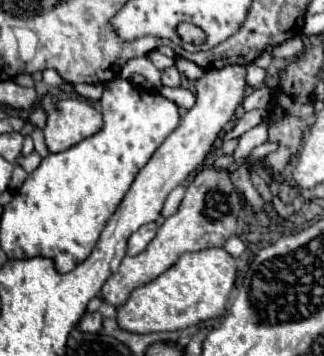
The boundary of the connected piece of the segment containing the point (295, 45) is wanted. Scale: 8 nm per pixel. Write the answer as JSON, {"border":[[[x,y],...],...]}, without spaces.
{"border":[[[291,38],[291,40],[287,40],[287,42],[279,44],[279,46],[275,46],[275,48],[273,48],[273,56],[275,56],[275,58],[297,56],[297,54],[301,52],[301,48],[303,48],[303,42],[301,42],[299,38]]]}

